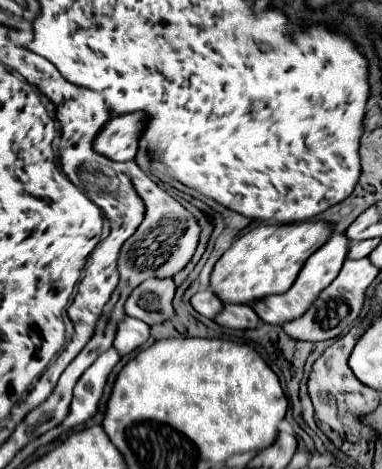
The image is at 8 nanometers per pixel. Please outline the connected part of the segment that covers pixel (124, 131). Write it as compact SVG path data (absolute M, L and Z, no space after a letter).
M142 111L114 117L98 133L94 149L112 161L130 161L136 157L142 127L146 127L146 115L142 115Z

